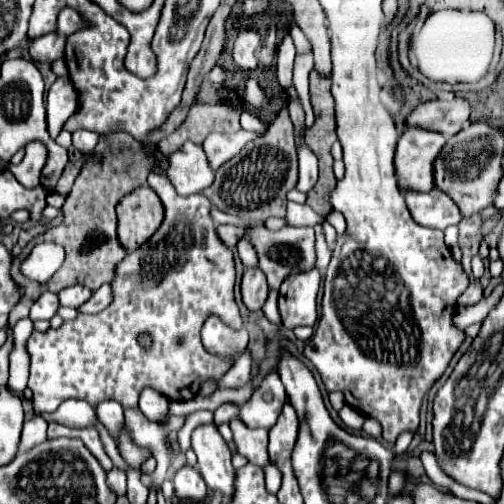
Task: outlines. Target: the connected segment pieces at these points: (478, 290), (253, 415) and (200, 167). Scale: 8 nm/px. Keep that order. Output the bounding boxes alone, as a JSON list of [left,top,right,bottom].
[[457,279,484,306],[239,371,287,429],[161,141,213,197]]

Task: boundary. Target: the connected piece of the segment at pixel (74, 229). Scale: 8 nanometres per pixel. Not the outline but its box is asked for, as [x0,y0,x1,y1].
[9,133,151,327]

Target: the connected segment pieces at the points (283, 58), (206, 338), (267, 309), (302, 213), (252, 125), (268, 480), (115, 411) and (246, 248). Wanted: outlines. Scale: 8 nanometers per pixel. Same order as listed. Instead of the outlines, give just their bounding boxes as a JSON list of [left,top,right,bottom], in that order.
[[277,35,295,89],[201,317,247,355],[261,289,281,325],[285,203,323,227],[240,112,268,136],[263,463,281,495],[97,401,123,441],[237,239,257,267]]

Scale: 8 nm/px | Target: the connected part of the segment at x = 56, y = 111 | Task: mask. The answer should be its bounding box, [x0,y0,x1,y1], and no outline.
[47,81,77,139]

